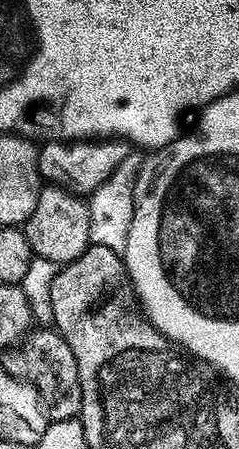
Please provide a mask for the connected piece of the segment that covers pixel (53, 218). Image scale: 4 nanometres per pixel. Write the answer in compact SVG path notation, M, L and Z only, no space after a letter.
M42 185L35 212L31 212L31 216L23 223L23 229L36 257L58 264L72 264L91 246L89 203L82 195L63 186Z

